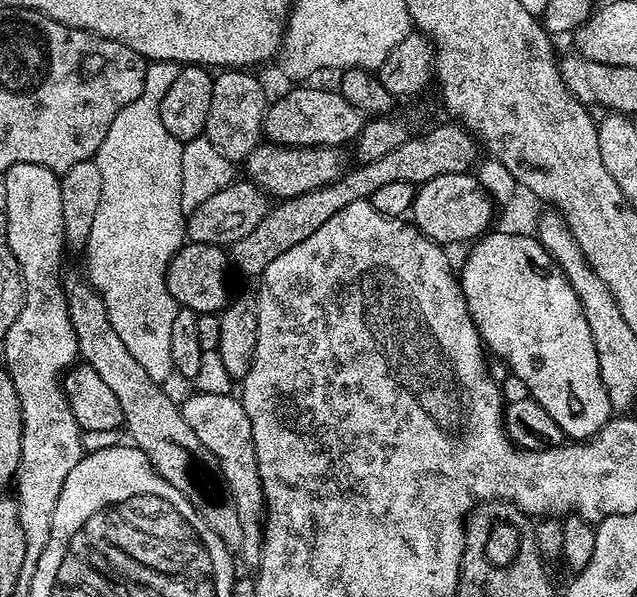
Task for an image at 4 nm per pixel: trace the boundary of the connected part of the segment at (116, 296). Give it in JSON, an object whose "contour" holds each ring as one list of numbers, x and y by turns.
{"contour":[[174,61,149,62,146,69,146,81,142,81,142,93,138,97,138,101,130,101,130,105,126,105,126,109,122,109,122,113,118,113,118,117,114,117,110,129,106,129,106,137,94,156,95,163,102,175,101,201,98,203,97,213,94,216,94,223,91,226,89,239,86,244,86,252,88,251,88,271,86,270,86,275,87,278,92,280,93,287,102,297,102,301,106,305,106,313,110,313,110,325,114,325,114,333,118,333,118,337,122,337,122,342,126,344,126,349,130,349,134,361,138,361,138,365,142,365,142,369,146,369,146,373,150,373,152,380,161,385,167,384,167,379,173,378,174,375,172,358,170,357,170,332,174,325,178,304,174,301,174,297,170,297,168,292,166,273,168,272,170,261,186,242,186,212,182,205,182,149,184,144,179,143,174,137,170,137,166,125,162,125,160,102,162,97,166,97,166,92,170,90,170,85,174,85,180,68,181,64]]}

